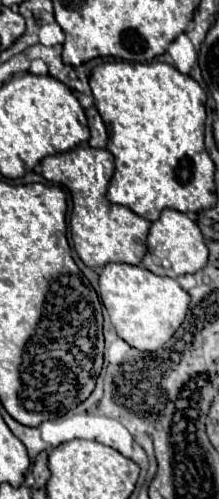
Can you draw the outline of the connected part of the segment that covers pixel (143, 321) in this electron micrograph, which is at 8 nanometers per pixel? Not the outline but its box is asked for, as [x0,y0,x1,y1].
[100,264,190,352]

